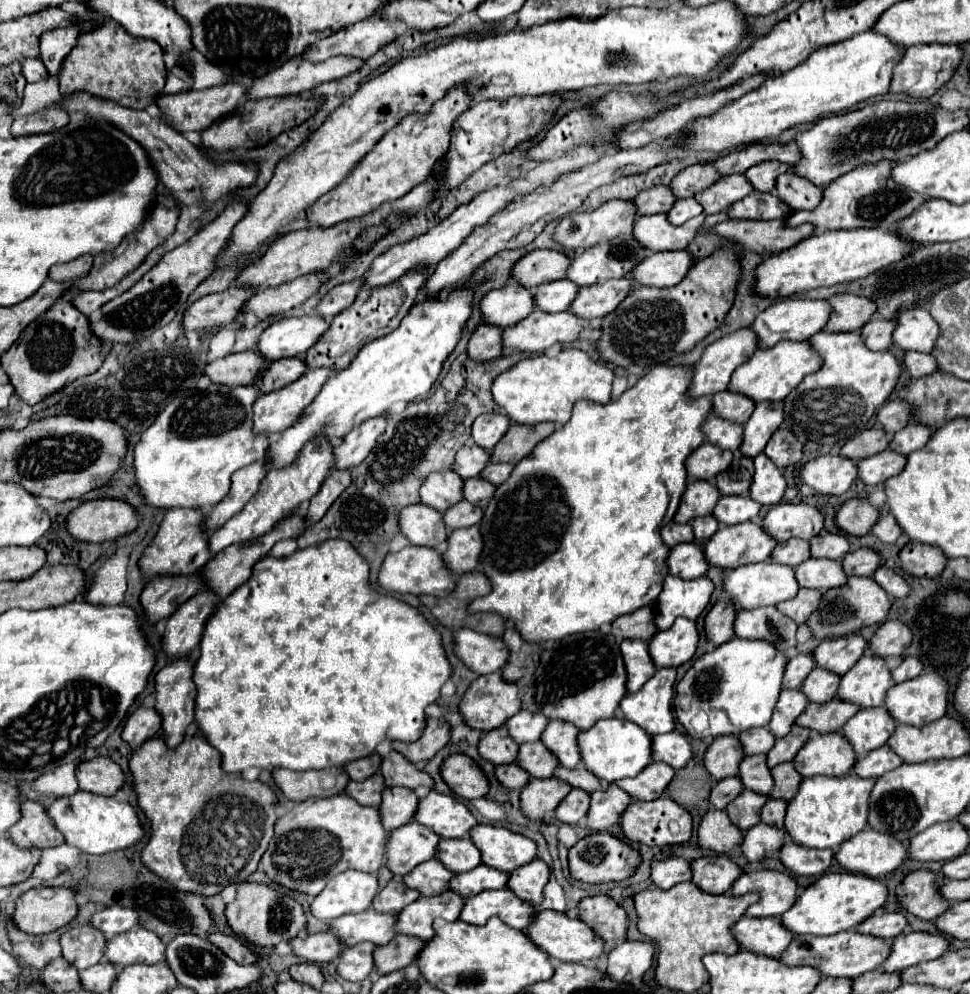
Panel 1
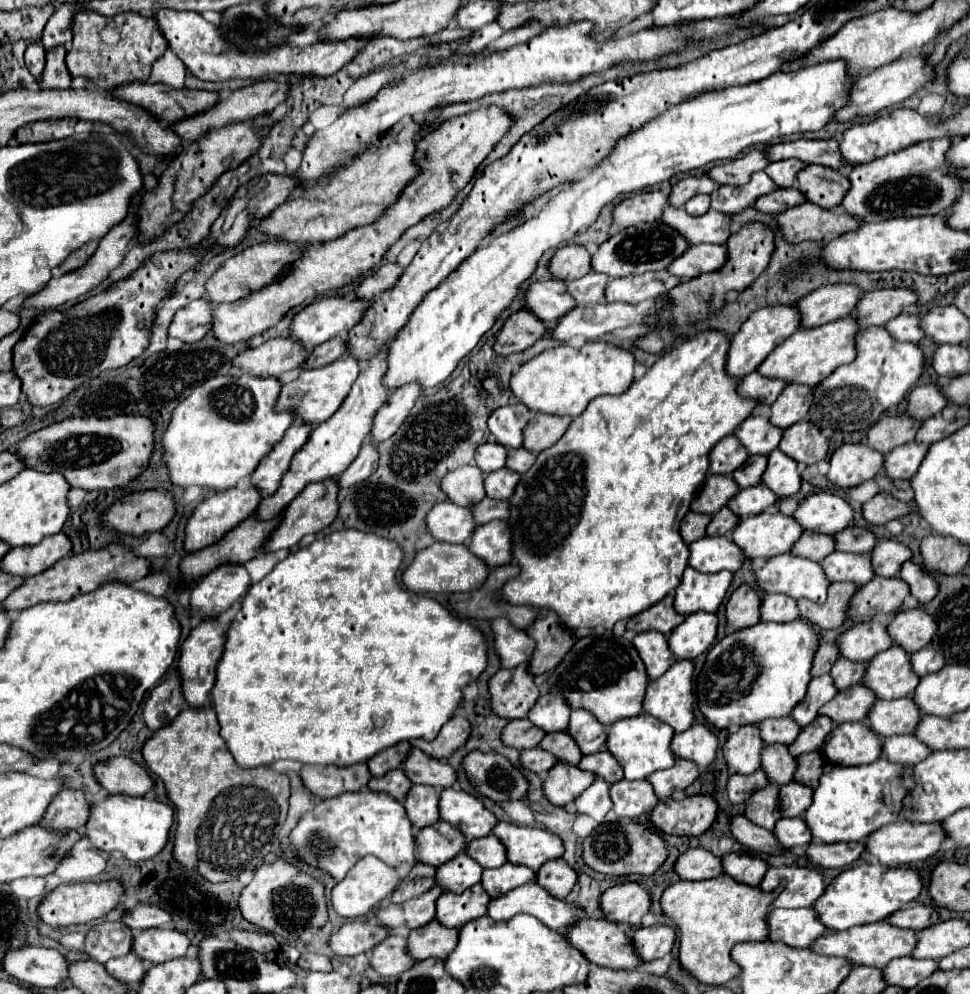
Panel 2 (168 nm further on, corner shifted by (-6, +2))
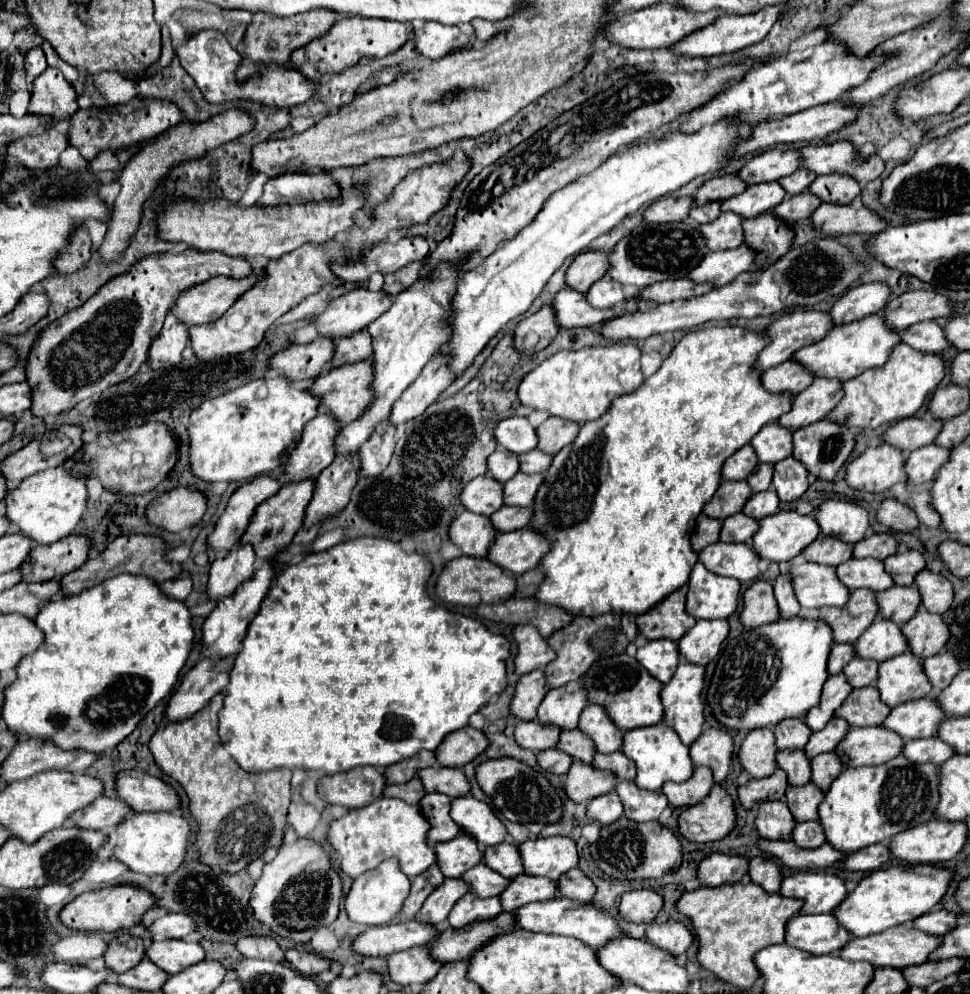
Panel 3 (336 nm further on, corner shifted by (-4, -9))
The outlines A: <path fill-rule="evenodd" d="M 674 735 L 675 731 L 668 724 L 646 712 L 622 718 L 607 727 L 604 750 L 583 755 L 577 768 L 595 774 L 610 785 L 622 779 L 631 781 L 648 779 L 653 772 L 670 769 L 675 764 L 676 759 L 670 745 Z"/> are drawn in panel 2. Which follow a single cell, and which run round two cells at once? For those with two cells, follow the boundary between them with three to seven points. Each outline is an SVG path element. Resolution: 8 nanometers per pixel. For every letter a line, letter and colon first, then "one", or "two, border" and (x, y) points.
A: two, border (604, 750), (607, 750), (617, 761), (622, 770), (623, 778)

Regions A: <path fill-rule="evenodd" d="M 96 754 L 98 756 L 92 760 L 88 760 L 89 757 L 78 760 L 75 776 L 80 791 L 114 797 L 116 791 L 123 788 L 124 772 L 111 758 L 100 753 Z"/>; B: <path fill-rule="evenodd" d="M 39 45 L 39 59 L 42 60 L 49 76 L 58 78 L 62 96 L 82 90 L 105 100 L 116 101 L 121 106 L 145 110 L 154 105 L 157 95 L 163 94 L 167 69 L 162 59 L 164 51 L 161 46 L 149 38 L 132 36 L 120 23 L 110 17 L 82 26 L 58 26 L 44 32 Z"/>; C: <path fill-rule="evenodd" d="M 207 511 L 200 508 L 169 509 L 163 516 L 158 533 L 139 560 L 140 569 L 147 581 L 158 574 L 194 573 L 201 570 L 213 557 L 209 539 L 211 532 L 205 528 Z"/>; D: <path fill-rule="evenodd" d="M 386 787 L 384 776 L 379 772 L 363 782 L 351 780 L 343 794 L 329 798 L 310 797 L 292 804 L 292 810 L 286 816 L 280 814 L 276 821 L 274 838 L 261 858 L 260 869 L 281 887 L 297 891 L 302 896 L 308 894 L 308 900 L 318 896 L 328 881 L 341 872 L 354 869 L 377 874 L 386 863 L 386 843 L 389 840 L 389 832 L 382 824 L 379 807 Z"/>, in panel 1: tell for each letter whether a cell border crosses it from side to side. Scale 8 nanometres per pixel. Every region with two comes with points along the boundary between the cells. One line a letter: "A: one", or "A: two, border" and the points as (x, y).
A: one
B: two, border (99, 22), (96, 27), (85, 30), (77, 38), (74, 45), (63, 58), (57, 77)
C: one
D: two, border (344, 793), (364, 805), (375, 805), (378, 807)

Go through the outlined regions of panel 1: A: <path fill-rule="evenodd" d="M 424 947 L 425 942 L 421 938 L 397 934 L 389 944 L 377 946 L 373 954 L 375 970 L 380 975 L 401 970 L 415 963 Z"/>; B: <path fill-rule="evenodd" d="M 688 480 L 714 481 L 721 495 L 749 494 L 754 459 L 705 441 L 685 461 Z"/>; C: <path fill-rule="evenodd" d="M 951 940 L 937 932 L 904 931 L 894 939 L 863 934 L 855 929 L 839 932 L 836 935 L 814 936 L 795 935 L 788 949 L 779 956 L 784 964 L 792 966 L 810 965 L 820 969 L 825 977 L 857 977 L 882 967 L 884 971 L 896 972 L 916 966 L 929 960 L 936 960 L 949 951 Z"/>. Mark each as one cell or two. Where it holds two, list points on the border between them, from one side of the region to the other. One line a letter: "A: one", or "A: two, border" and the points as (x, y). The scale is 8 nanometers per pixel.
A: one
B: two, border (736, 454), (726, 467), (714, 480)
C: two, border (892, 940), (891, 951), (883, 960), (881, 966)

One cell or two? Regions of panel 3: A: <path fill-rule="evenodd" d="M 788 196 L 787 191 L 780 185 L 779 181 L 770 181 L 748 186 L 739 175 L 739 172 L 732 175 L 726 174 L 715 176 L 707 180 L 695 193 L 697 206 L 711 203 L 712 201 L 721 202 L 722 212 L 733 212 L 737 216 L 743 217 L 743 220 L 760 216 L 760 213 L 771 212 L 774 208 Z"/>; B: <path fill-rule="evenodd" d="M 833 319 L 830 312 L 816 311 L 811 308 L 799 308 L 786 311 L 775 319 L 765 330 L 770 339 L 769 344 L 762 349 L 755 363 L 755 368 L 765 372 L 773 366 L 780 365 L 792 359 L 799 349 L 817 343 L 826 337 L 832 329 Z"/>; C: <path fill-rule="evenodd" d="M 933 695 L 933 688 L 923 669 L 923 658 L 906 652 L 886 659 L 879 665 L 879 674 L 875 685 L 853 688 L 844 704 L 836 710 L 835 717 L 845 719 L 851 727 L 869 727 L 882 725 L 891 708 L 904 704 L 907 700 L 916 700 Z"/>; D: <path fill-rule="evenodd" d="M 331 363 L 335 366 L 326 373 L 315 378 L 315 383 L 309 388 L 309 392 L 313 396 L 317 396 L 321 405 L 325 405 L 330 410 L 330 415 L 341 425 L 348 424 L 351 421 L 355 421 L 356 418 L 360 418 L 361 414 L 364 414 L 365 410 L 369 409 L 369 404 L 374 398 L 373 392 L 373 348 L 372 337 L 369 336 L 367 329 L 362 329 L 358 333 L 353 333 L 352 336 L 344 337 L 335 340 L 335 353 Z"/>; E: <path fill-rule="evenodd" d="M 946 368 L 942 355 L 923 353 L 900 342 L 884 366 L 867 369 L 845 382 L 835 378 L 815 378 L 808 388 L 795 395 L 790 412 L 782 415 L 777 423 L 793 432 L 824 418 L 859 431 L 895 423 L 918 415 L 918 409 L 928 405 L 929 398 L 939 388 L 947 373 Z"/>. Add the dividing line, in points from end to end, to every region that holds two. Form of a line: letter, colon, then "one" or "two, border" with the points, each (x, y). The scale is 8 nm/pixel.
A: two, border (749, 186), (739, 194), (725, 198), (721, 202)
B: one
C: two, border (875, 684), (880, 699), (890, 708)
D: two, border (372, 358), (368, 357), (335, 367)
E: two, border (843, 382), (843, 396), (825, 418)

